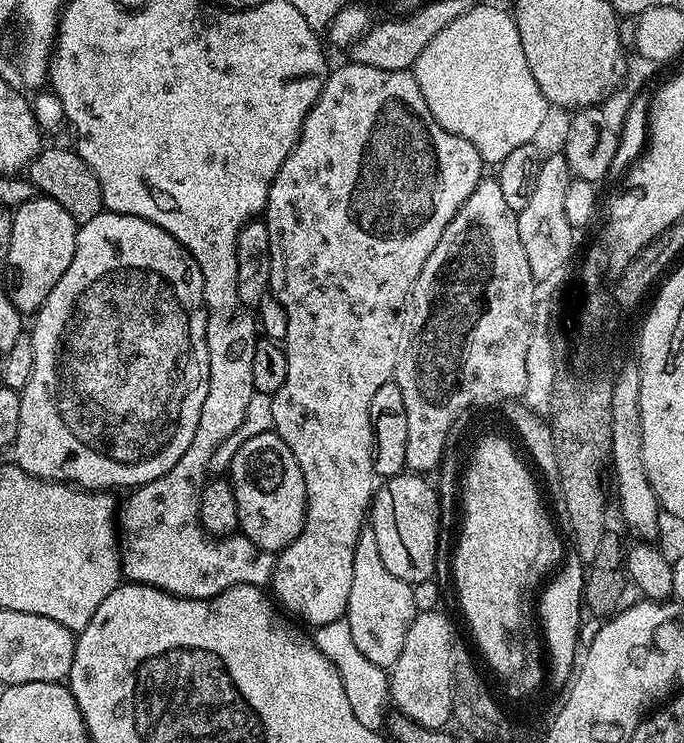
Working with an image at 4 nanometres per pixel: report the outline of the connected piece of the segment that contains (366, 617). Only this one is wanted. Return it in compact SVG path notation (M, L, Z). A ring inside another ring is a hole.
M366 526L360 531L358 544L354 546L354 572L351 579L350 594L346 619L350 626L351 637L355 645L378 667L388 670L394 662L398 662L398 654L402 654L402 645L406 642L406 630L410 630L410 622L418 611L412 593L413 585L402 582L402 578L394 578L390 570L382 563L382 554L378 554L378 542L374 538L374 530Z

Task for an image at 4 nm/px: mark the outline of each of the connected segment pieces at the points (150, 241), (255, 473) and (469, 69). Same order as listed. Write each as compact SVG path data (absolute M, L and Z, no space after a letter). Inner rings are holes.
M107 210L99 212L97 216L90 218L90 222L77 227L74 258L70 258L66 274L58 278L58 286L50 290L46 302L35 312L33 320L36 321L32 324L30 335L34 346L34 366L30 382L26 382L20 392L22 418L18 418L18 434L10 449L11 455L16 455L13 456L16 465L39 480L59 480L89 490L131 490L166 474L169 467L167 463L148 463L171 442L172 427L184 408L184 399L191 392L203 393L207 389L210 374L206 350L208 309L204 306L204 279L194 257L176 240L168 237L162 226L154 226L154 222L146 218Z
M275 431L258 434L238 446L238 454L232 459L230 479L234 494L238 496L240 528L246 530L254 546L263 552L279 554L298 538L308 510L306 482L290 446L286 446Z
M473 3L471 10L454 18L454 22L439 31L430 46L418 54L414 75L422 90L422 98L426 98L426 106L430 106L430 114L434 114L447 132L470 141L488 166L499 166L506 154L518 150L518 146L530 144L549 108L548 99L542 90L538 90L534 74L530 74L526 54L522 51L522 38L518 38L515 15L492 4Z

